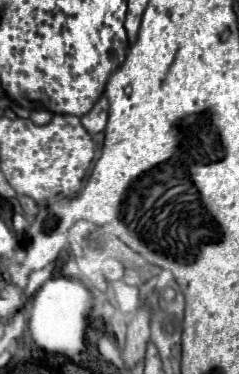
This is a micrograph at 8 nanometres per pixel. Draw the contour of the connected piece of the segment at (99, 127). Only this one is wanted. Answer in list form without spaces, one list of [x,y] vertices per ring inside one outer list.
[[[94,104],[94,108],[80,118],[82,126],[84,126],[90,134],[102,132],[102,130],[106,128],[106,120],[108,120],[108,104]]]

